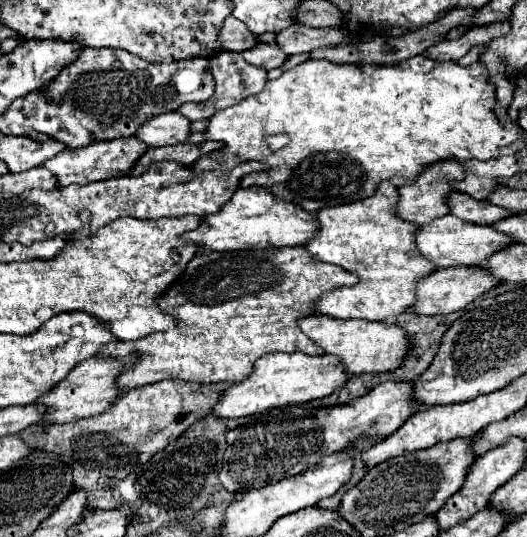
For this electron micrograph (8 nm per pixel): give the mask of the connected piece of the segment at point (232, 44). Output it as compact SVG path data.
M229 16L219 30L219 44L223 46L223 50L231 50L239 54L243 50L253 48L257 40L255 40L255 34L251 34L247 26L243 26L243 22Z

